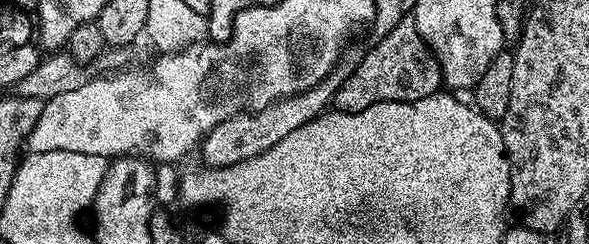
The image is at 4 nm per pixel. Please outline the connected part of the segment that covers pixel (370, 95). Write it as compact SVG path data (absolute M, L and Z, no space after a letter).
M415 17L404 18L390 33L377 37L375 40L377 42L365 52L364 59L356 67L351 67L348 78L337 88L334 99L337 111L349 114L350 112L362 112L366 108L370 108L370 104L413 102L419 98L435 94L441 89L440 62L426 44L426 40L422 40L416 27Z

